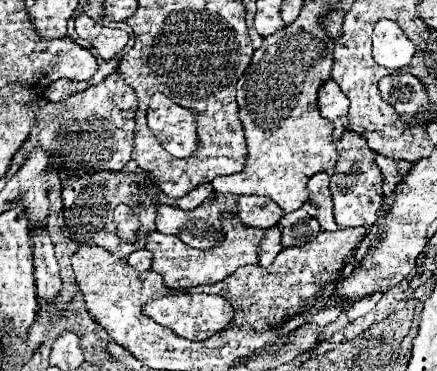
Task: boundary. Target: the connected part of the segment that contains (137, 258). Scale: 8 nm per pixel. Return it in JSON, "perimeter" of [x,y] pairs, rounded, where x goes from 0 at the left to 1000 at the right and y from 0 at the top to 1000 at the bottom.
{"perimeter":[[[314,674],[291,695],[291,712],[309,728],[341,728],[346,717],[346,685],[336,685],[336,674]]]}

